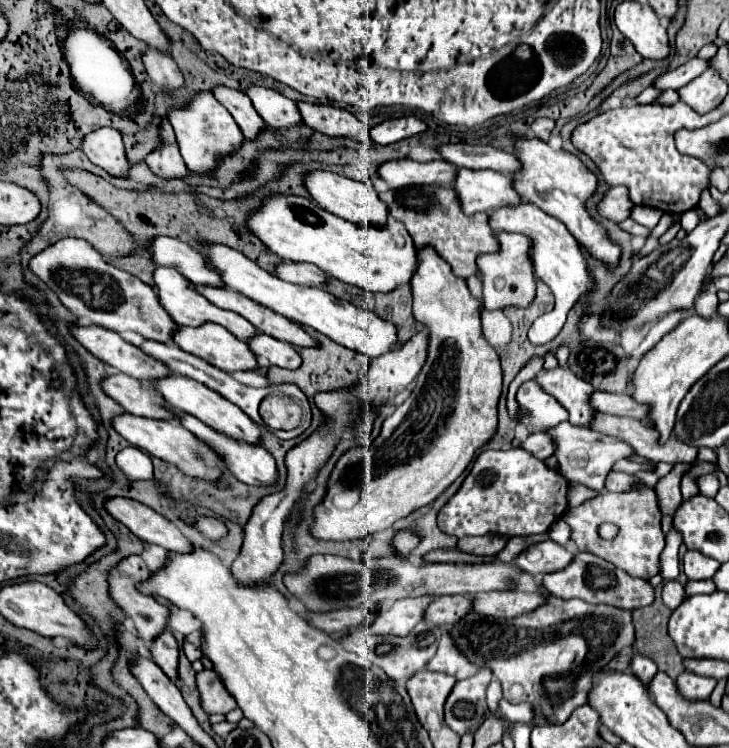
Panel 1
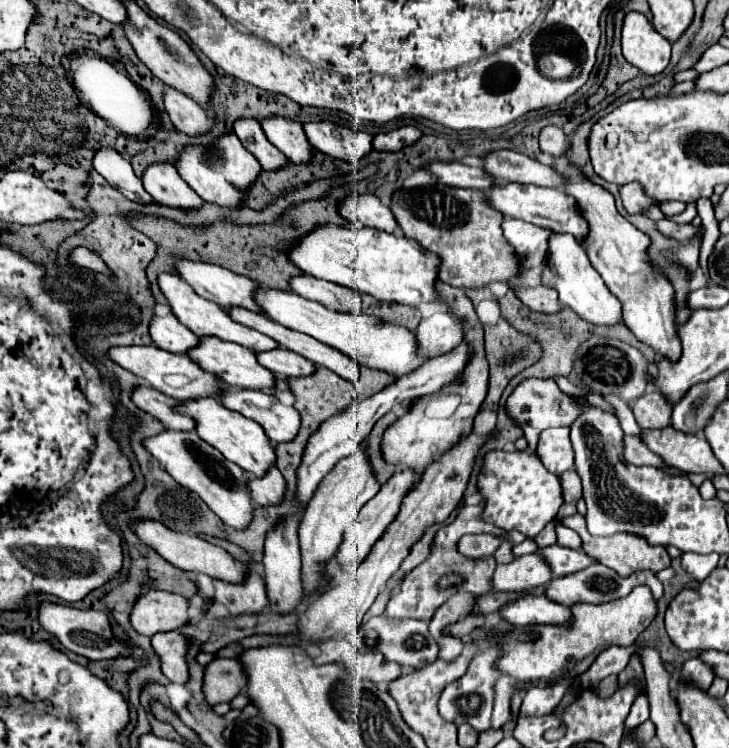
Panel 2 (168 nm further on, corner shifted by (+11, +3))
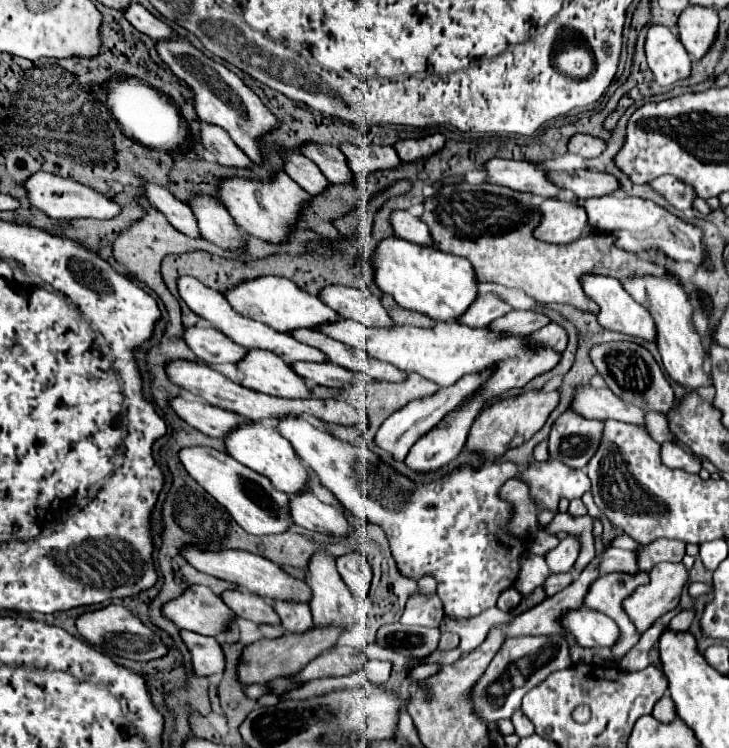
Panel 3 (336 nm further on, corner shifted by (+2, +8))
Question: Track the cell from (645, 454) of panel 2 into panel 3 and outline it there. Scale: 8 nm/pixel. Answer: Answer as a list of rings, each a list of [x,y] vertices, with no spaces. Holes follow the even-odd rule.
[[[663,442],[659,454],[661,454],[661,462],[667,468],[681,468],[681,470],[693,472],[693,474],[699,474],[699,470],[701,470],[701,462],[697,458],[691,458],[689,454],[685,454],[679,446],[673,446],[671,442]]]

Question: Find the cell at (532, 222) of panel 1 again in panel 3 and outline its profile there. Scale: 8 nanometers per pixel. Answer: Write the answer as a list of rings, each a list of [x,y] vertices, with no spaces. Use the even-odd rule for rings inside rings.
[[[585,272],[581,276],[581,286],[583,286],[585,294],[593,302],[597,302],[597,306],[599,306],[597,320],[603,328],[615,330],[615,332],[621,332],[621,334],[627,334],[627,336],[639,336],[639,338],[645,338],[645,340],[655,340],[655,326],[653,326],[651,314],[623,290],[623,286],[617,278]]]

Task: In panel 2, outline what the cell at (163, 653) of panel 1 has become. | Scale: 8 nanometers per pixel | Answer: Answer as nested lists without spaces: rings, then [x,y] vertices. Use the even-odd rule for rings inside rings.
[[[178,631],[156,633],[152,637],[152,647],[162,661],[162,673],[172,683],[188,683],[188,661],[186,661],[188,645],[190,637]]]

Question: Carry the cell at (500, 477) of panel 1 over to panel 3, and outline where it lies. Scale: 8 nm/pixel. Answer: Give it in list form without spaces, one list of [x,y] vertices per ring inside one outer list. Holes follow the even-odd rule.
[[[545,460],[545,462],[529,462],[525,470],[517,476],[529,486],[529,494],[539,510],[551,510],[557,512],[559,500],[567,498],[581,498],[583,492],[591,488],[591,482],[587,478],[585,470],[573,470],[557,460]]]

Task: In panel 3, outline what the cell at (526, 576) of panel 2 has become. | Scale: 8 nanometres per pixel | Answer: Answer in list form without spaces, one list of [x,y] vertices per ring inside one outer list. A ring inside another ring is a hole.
[[[567,536],[565,540],[559,542],[557,548],[545,554],[545,562],[553,574],[569,572],[575,566],[577,554],[579,554],[579,542],[573,536]]]

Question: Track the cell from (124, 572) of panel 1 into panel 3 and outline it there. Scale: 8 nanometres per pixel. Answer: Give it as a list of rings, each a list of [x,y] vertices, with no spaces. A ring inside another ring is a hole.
[[[197,584],[189,590],[183,590],[177,598],[165,602],[161,614],[177,628],[205,636],[223,632],[227,622],[233,618],[233,612],[219,596],[215,596],[207,586]]]

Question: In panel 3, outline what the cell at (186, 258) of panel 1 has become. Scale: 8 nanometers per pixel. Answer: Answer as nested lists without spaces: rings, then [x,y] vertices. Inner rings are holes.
[[[259,276],[259,278],[243,280],[223,290],[223,296],[227,298],[233,310],[237,310],[247,318],[267,324],[277,332],[291,332],[295,328],[317,328],[323,322],[339,318],[339,314],[335,314],[329,306],[325,306],[317,296],[307,294],[305,290],[301,290],[299,286],[295,286],[293,282],[281,276]]]

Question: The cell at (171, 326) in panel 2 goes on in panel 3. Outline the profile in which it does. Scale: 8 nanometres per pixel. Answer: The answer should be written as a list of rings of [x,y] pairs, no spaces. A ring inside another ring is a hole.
[[[211,326],[185,328],[183,340],[199,360],[213,366],[223,362],[235,364],[245,354],[243,346],[237,346],[235,342],[225,338],[225,334],[221,334],[219,330],[213,330]]]

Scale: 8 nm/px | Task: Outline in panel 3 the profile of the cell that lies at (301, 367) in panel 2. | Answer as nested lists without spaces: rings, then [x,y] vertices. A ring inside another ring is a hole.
[[[293,362],[291,368],[307,382],[315,382],[329,388],[349,386],[355,378],[349,370],[331,362]]]

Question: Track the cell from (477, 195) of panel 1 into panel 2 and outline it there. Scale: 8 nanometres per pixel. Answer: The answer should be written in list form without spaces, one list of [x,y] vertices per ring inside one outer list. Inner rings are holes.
[[[500,183],[494,185],[488,191],[488,199],[494,209],[502,211],[506,217],[516,217],[530,221],[540,227],[548,227],[556,233],[570,233],[578,239],[580,245],[584,245],[584,239],[588,235],[588,223],[580,215],[580,207],[576,207],[576,199],[568,197],[560,189],[548,189],[548,187],[536,187],[536,185],[520,185],[520,183]]]

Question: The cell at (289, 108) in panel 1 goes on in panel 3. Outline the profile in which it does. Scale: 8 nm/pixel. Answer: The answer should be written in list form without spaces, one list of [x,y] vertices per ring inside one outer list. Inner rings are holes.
[[[305,142],[301,144],[301,154],[305,154],[307,158],[311,158],[321,174],[331,182],[331,184],[343,184],[343,182],[351,182],[353,180],[353,172],[349,170],[345,156],[341,154],[339,148],[331,146],[331,144],[313,144],[313,142]]]

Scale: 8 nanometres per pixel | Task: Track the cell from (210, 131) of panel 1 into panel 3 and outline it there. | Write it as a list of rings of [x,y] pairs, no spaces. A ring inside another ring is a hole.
[[[277,170],[275,176],[271,176],[267,180],[241,178],[241,176],[221,178],[215,182],[215,188],[217,188],[219,200],[223,202],[223,206],[231,214],[231,218],[249,234],[269,240],[269,242],[283,242],[287,238],[287,232],[295,224],[299,210],[311,198],[283,170]]]

